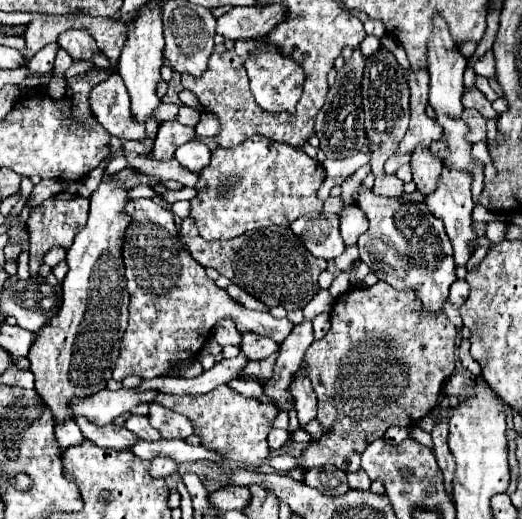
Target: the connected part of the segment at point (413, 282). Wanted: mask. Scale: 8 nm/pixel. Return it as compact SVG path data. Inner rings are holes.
M359 186L357 206L367 214L369 230L359 236L359 260L365 262L379 280L393 288L411 288L417 292L425 310L443 308L449 286L455 282L453 248L443 222L435 218L425 202L407 202L401 198L375 196L367 186Z

